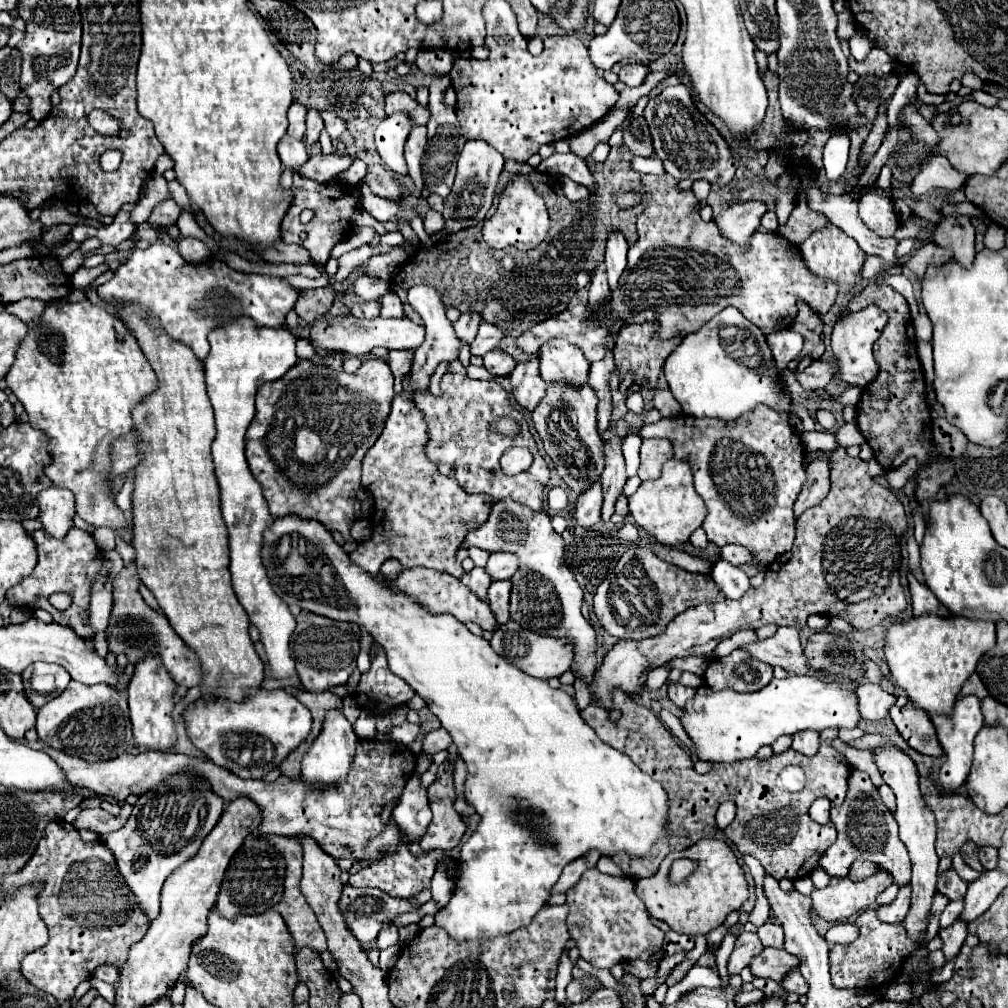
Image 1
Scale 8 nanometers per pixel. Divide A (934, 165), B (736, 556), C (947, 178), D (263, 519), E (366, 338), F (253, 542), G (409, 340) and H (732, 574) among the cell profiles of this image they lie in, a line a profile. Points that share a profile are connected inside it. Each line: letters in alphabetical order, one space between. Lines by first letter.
A C
B
D F
E G
H

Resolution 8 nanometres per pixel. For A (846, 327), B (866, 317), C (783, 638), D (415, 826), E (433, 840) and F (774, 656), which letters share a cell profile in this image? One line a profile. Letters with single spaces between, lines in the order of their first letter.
A B
C F
D
E

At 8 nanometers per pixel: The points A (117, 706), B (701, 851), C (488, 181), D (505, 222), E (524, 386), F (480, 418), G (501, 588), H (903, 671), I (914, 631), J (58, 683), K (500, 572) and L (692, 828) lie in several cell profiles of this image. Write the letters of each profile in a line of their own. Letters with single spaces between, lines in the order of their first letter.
A
B
C
D
E
F
G
H I
J
K
L

